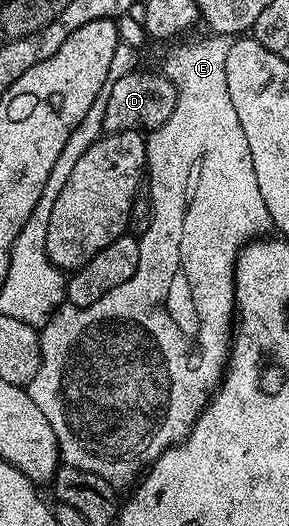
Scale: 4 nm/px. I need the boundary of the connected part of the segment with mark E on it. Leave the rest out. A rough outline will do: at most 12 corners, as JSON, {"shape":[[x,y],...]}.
{"shape":[[174,47],[138,272],[54,311],[26,387],[131,487],[223,382],[273,229],[226,88]]}

